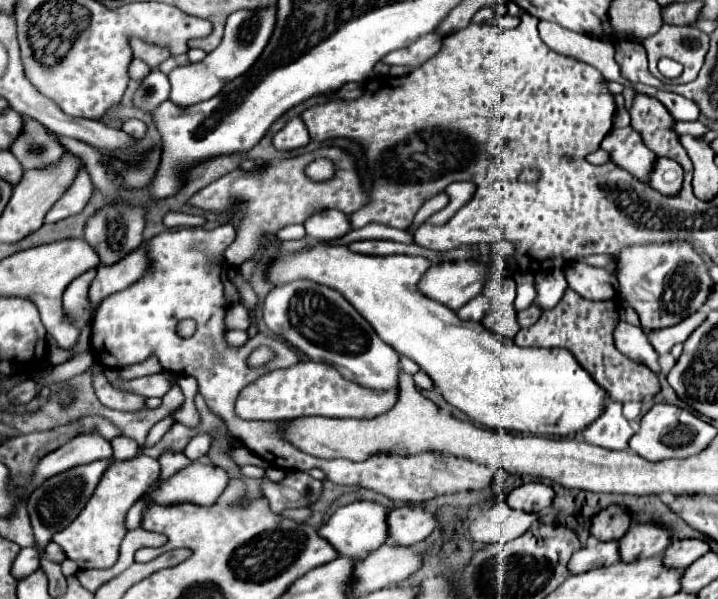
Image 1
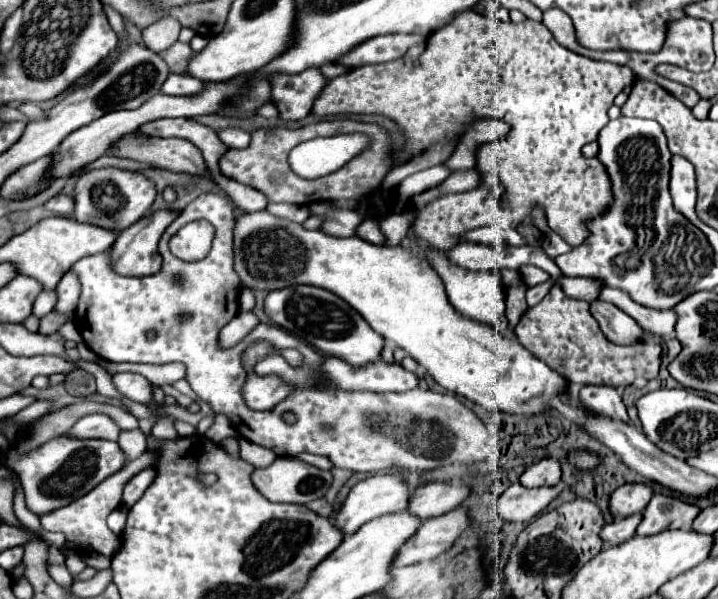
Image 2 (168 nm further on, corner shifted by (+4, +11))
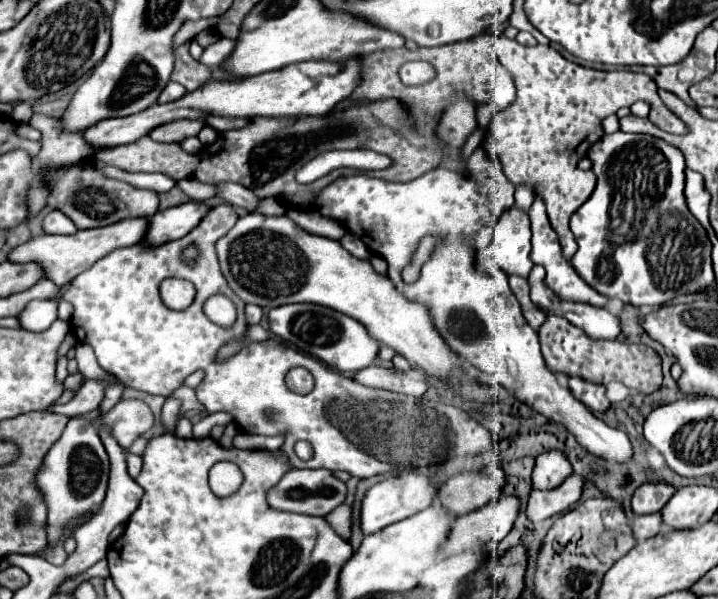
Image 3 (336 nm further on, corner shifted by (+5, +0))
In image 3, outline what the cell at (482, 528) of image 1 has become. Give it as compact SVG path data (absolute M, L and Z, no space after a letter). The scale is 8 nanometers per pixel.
M571 475L563 481L561 487L553 491L531 491L525 507L525 517L537 523L547 517L565 513L579 501L581 489L583 489L583 477Z

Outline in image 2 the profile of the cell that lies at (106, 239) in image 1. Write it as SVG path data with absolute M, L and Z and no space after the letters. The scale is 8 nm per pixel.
M100 168L100 170L86 172L76 180L74 218L78 222L122 232L150 212L154 198L156 198L154 182L148 180L142 172L130 172L130 170L120 170L120 168Z

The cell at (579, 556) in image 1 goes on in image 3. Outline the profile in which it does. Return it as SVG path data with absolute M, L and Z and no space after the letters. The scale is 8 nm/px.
M657 513L651 515L635 515L631 521L631 531L633 531L633 539L635 541L643 541L649 539L653 535L657 535L661 529L661 519Z

